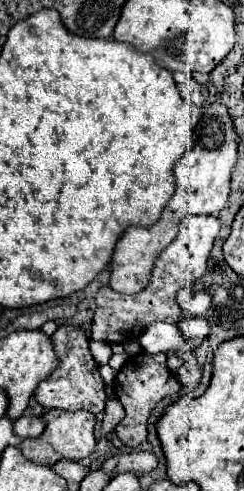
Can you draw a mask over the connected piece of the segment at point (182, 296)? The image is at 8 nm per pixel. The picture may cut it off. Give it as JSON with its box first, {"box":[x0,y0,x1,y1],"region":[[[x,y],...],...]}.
{"box":[176,287,210,317],"region":[[[184,287],[178,292],[176,300],[180,308],[191,317],[204,317],[210,309],[210,293],[206,291],[193,291],[190,287]]]}

